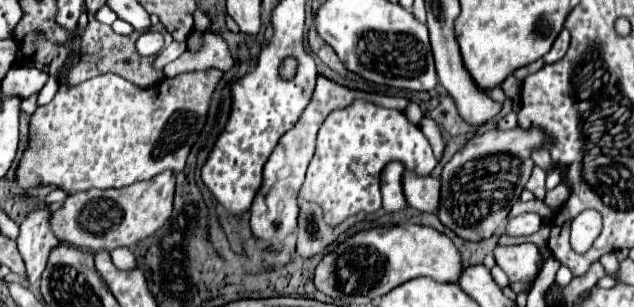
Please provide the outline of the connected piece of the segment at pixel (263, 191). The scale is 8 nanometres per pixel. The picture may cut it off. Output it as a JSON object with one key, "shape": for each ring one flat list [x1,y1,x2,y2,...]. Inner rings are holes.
{"shape":[[318,76,316,82,316,90,314,90,314,98,310,102,310,108,304,110,304,114,300,116,298,124,288,130,282,140,278,142,278,146,274,148,272,156,268,158,268,162,264,164,264,178,262,178,262,186,258,190,258,194,254,196,254,204,250,208,250,226,252,226,252,234,258,240,270,242,272,248,276,248,290,232,296,230,296,218,298,218,298,190,304,182,306,176,306,168,314,156,314,144,316,144,316,134,322,126,322,122,326,120,326,116,338,108,346,108,350,106,354,100,366,100,372,102,376,106,384,106,384,108,392,108,392,110,404,110,404,106,408,104,406,98,390,98,390,96,382,96,376,100,370,100,370,94,366,92,358,92,358,90,348,90,324,76]]}

